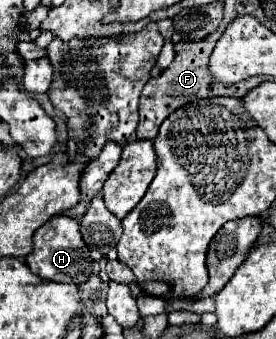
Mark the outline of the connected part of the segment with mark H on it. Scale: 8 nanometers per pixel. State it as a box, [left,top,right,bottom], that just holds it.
[26,216,92,284]

